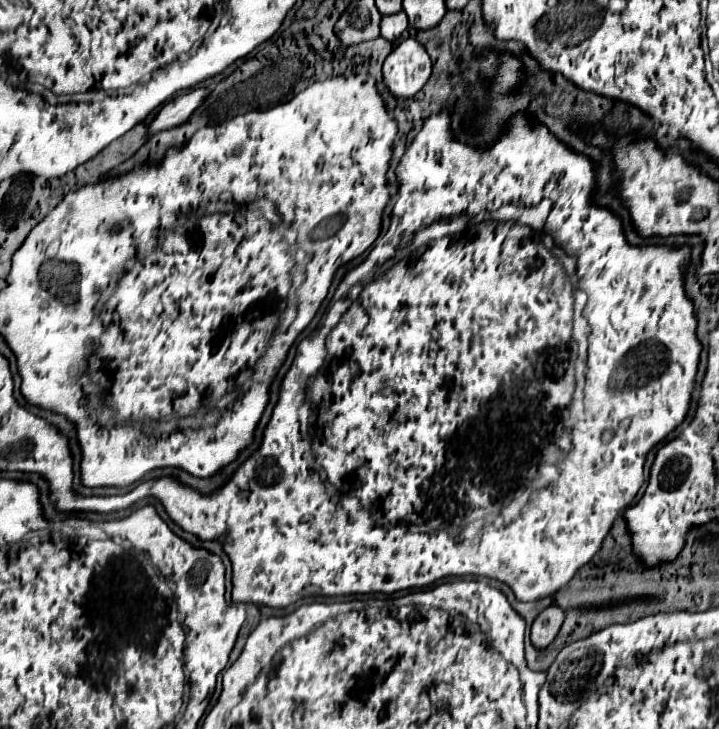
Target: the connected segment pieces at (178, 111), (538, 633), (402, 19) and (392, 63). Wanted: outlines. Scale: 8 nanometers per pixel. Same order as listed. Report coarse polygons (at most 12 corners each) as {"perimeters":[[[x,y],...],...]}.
{"perimeters":[[[205,88],[181,94],[147,128],[149,136],[187,120],[207,96]],[[545,608],[531,626],[531,642],[545,648],[557,636],[565,612]],[[407,14],[383,16],[381,36],[391,42],[407,28]],[[413,38],[383,64],[395,98],[415,96],[431,76],[431,58]]]}

